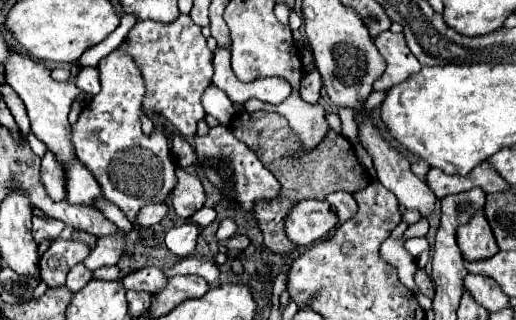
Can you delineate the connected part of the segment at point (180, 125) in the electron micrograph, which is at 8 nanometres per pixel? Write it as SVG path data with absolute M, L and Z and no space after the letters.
M178 17L172 25L160 25L156 21L140 21L130 33L128 53L136 57L144 81L144 111L154 111L168 119L182 137L196 135L196 125L206 117L202 107L202 95L212 81L212 53L206 47L206 39L200 27L188 17Z

